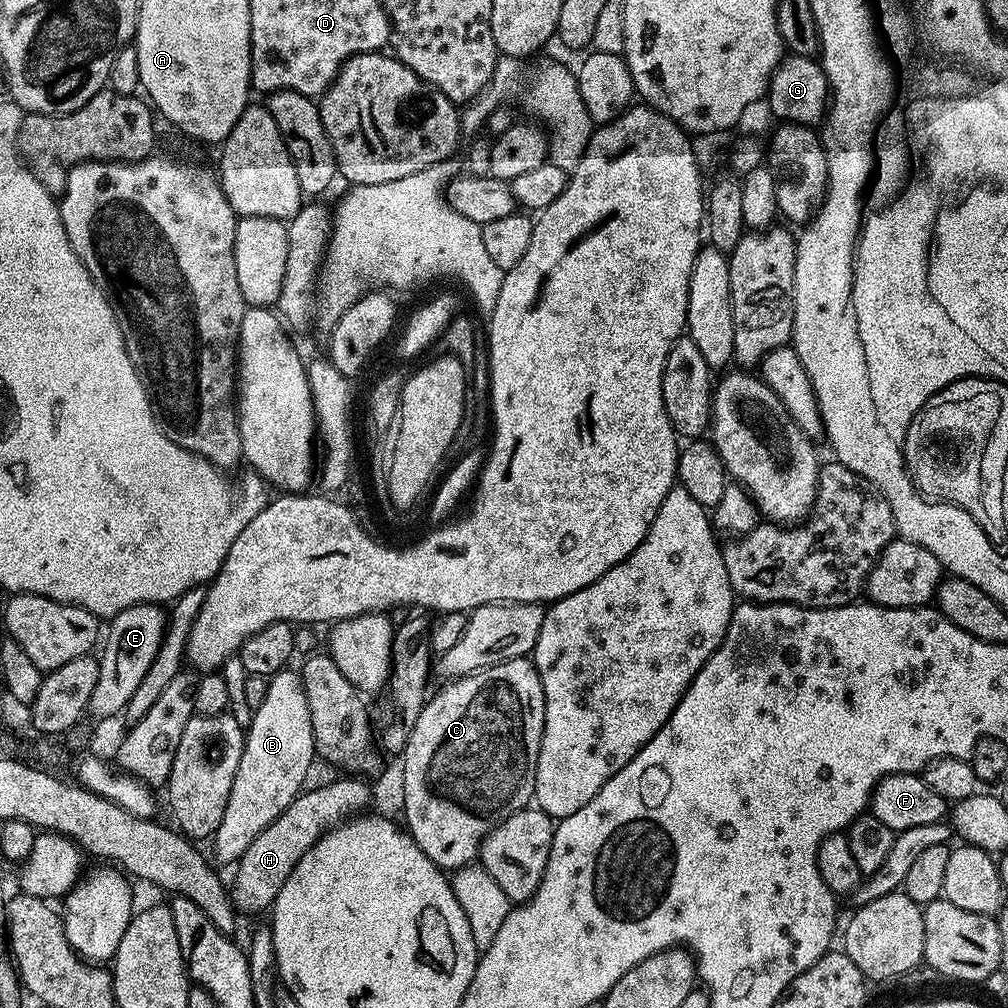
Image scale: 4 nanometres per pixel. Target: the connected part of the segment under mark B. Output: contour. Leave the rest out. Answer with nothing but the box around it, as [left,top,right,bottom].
[214,670,317,865]

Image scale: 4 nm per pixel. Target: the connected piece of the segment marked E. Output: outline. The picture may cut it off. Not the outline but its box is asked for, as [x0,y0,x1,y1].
[91,604,166,717]

